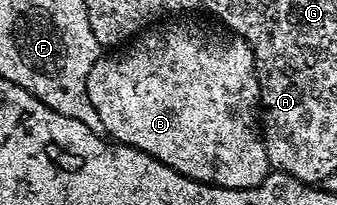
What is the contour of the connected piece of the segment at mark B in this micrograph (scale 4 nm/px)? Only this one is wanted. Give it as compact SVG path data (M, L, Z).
M194 26L182 32L154 31L153 36L145 36L145 40L133 44L129 52L121 52L121 56L112 56L109 60L98 56L87 78L91 106L95 106L95 114L99 114L102 129L116 143L143 150L151 154L151 158L171 166L171 170L204 184L254 188L270 175L271 165L259 131L261 83L257 80L253 51L243 38L224 40L199 29Z

